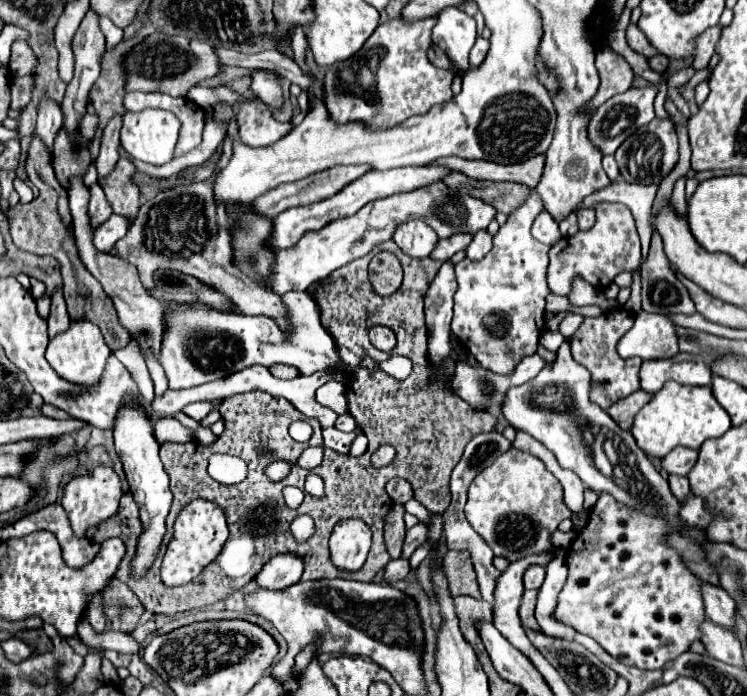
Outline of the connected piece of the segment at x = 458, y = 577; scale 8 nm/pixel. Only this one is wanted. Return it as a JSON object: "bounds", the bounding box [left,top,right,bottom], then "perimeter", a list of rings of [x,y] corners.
{"bounds":[445,550,481,600],"perimeter":[[[449,550],[445,554],[445,572],[449,578],[451,596],[467,594],[467,596],[481,600],[475,570],[473,570],[473,564],[471,564],[471,558],[467,556],[467,552],[451,552]]]}

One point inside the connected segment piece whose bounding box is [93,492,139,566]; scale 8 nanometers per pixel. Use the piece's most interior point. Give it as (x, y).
(125, 524)

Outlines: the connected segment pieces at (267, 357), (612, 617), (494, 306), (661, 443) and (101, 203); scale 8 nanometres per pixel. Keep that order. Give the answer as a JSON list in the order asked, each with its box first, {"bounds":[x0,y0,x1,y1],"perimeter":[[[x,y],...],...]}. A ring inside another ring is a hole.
[{"bounds":[161,292,347,388],"perimeter":[[[289,292],[283,300],[287,300],[287,308],[295,312],[295,334],[291,336],[283,336],[283,332],[275,328],[273,320],[265,316],[235,316],[209,308],[191,310],[175,304],[163,304],[165,308],[175,308],[175,320],[171,320],[171,332],[167,332],[167,340],[163,340],[161,356],[161,366],[169,380],[169,388],[193,388],[253,364],[291,364],[301,374],[313,374],[327,368],[345,370],[347,366],[339,358],[333,338],[323,332],[315,304],[305,300],[303,292]]]},{"bounds":[553,492,707,670],"perimeter":[[[601,492],[597,504],[589,512],[589,520],[581,534],[567,548],[567,580],[557,598],[553,618],[591,636],[613,658],[625,666],[641,670],[657,670],[689,650],[691,642],[701,640],[699,624],[707,618],[701,594],[701,580],[683,564],[681,554],[667,544],[673,528],[659,516],[647,516],[635,508],[627,508],[611,494]]]},{"bounds":[451,188,551,370],"perimeter":[[[533,188],[527,200],[499,228],[493,238],[493,248],[483,260],[471,262],[465,258],[455,264],[459,288],[455,292],[451,332],[487,370],[489,366],[509,370],[523,356],[535,354],[539,336],[545,330],[545,298],[551,292],[547,286],[549,246],[531,236],[533,220],[541,210],[543,202]]]},{"bounds":[631,382,731,458],"perimeter":[[[667,382],[653,400],[645,404],[643,410],[635,416],[631,434],[637,440],[637,446],[655,458],[665,458],[675,446],[687,446],[699,450],[701,444],[709,438],[719,438],[731,428],[731,420],[723,406],[715,400],[711,386],[681,386],[677,382]],[[697,442],[697,444],[685,444]]]},{"bounds":[89,182,113,222],"perimeter":[[[95,182],[95,184],[91,184],[89,194],[91,194],[91,198],[89,198],[89,216],[91,216],[91,220],[93,222],[105,222],[113,212],[111,212],[111,206],[107,204],[103,188]]]}]

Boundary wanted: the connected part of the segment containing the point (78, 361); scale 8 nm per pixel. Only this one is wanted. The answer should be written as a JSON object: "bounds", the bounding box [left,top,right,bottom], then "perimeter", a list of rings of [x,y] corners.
{"bounds":[47,320,111,388],"perimeter":[[[87,320],[71,322],[69,330],[63,332],[63,334],[59,334],[59,336],[55,336],[49,342],[49,348],[47,348],[47,360],[49,360],[51,368],[63,380],[67,380],[71,384],[85,386],[85,388],[91,388],[93,384],[99,382],[99,378],[103,376],[103,370],[105,370],[105,364],[107,364],[109,354],[111,354],[111,350],[105,344],[101,330],[95,324],[87,322]]]}

